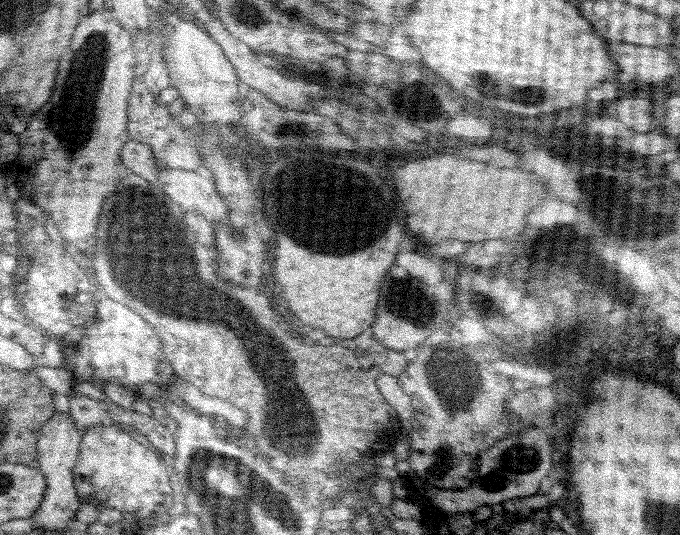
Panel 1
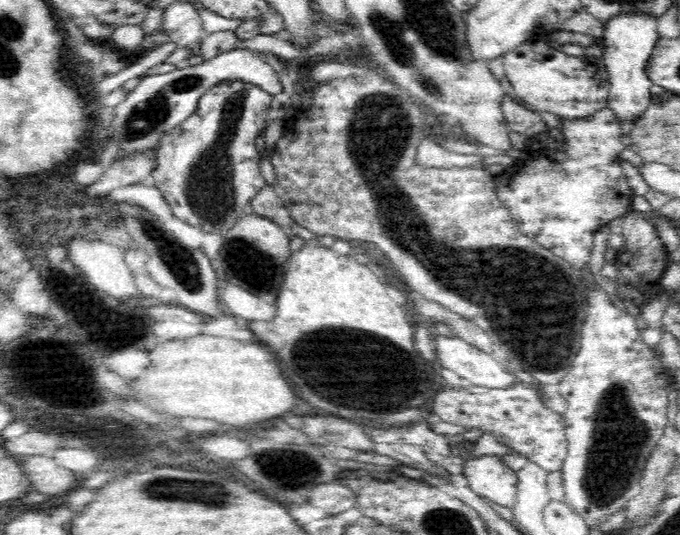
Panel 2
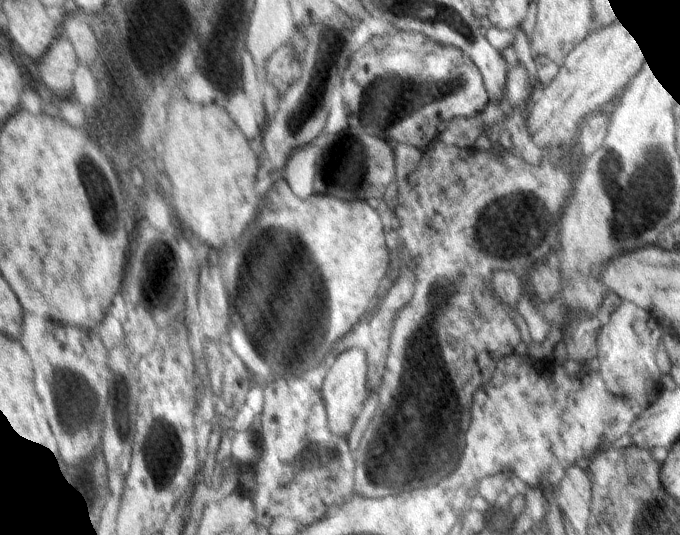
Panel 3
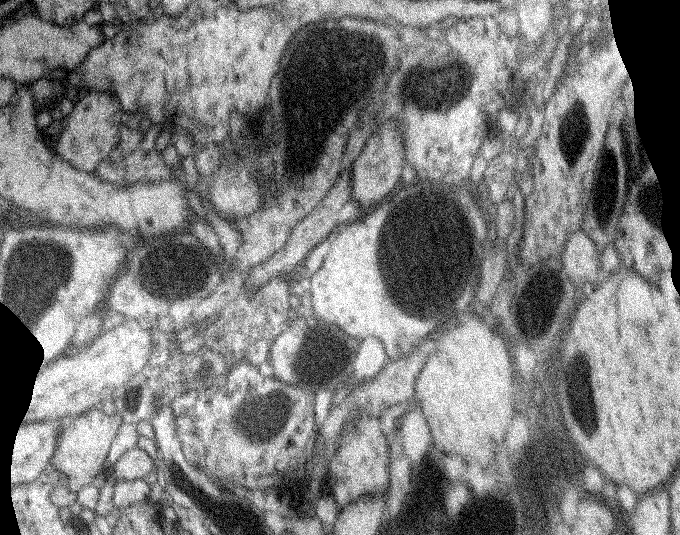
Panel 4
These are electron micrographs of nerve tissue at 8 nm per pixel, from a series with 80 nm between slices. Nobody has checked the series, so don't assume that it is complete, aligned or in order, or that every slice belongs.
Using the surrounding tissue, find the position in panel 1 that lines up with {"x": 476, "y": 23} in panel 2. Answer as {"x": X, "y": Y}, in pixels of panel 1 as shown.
{"x": 200, "y": 534}

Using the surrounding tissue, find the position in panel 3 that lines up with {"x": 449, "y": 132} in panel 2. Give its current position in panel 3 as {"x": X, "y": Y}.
{"x": 541, "y": 291}

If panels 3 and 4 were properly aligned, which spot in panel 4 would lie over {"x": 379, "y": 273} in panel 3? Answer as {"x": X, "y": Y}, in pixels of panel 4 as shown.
{"x": 319, "y": 256}

